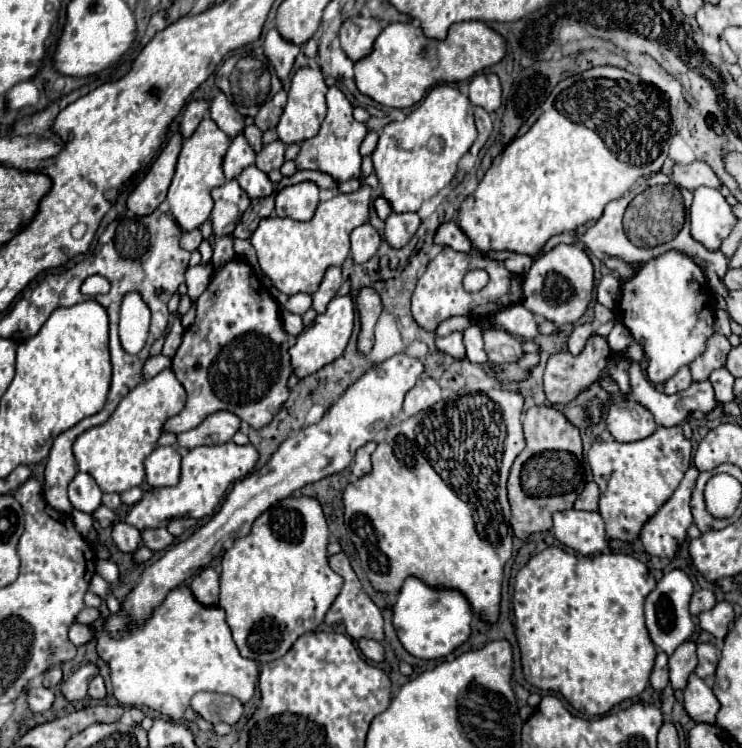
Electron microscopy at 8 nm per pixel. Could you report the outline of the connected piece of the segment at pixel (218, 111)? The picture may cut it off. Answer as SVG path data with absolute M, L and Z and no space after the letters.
M219 93L211 103L211 119L233 139L237 133L243 133L245 119L237 113L237 109L227 101L225 93Z

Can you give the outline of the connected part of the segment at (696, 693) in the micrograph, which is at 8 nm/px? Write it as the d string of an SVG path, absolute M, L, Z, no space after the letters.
M695 673L689 677L683 705L695 723L711 723L711 725L715 723L715 715L719 711L719 701L713 695L711 687L707 687L705 681L699 679Z

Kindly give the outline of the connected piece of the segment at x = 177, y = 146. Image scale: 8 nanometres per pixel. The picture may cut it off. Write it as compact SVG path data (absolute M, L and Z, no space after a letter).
M173 133L161 155L155 159L151 165L149 173L145 179L135 187L135 191L127 197L127 209L139 217L153 213L167 195L167 189L171 185L173 173L175 173L175 163L181 151L181 133Z

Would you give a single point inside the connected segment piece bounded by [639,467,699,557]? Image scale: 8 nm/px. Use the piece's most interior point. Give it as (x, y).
(661, 536)

